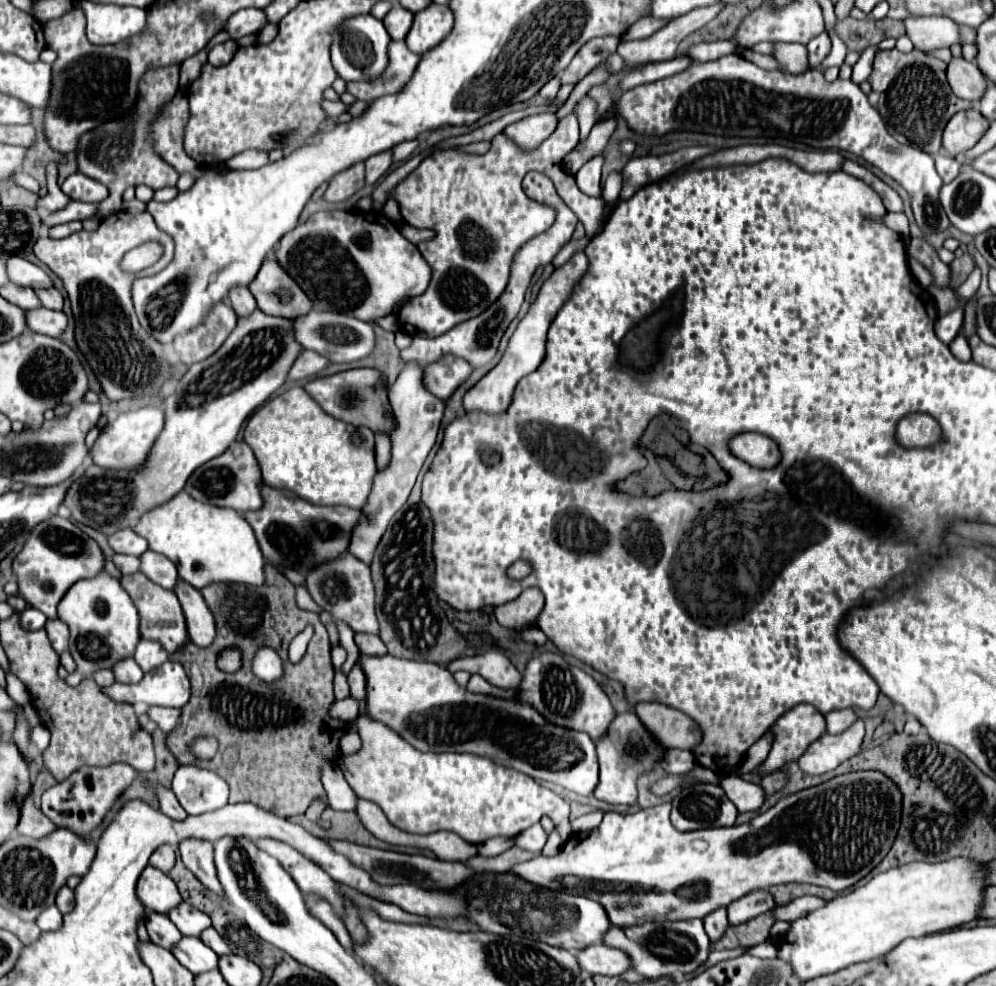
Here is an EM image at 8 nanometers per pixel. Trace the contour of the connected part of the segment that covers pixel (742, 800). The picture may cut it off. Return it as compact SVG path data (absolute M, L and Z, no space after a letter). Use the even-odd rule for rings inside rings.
M736 772L724 776L720 780L720 788L726 792L730 802L738 808L738 812L756 812L766 798L762 786L742 780Z

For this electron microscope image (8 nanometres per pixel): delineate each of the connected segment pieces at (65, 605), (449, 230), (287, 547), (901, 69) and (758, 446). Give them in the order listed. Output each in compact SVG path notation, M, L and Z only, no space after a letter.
M98 572L94 578L72 584L58 604L58 618L70 628L70 654L78 664L78 670L66 678L68 686L78 686L98 668L112 668L118 660L132 656L140 642L138 610L120 582L106 572Z
M568 114L536 150L520 152L512 140L496 134L490 152L482 156L458 148L434 152L392 190L390 196L398 200L400 214L410 226L436 232L432 240L418 244L420 254L432 268L432 282L422 296L410 298L398 312L398 322L404 332L428 338L440 336L456 324L484 312L488 300L496 300L504 292L514 252L530 238L546 232L556 220L552 206L540 204L524 194L522 178L528 172L542 172L554 182L558 196L584 222L586 238L594 238L604 228L604 202L580 192L574 176L560 170L562 158L576 144L578 120L574 114Z
M262 484L262 508L246 512L244 518L252 526L264 558L276 566L308 572L318 562L328 562L348 550L352 524L360 518L360 510L348 506L316 506L298 498L292 490L270 488Z
M878 50L872 62L872 74L868 78L874 92L880 94L878 112L886 122L888 134L900 144L914 144L928 154L938 154L942 148L942 130L948 120L974 104L954 96L946 80L946 62L926 56L920 50L908 54L892 50Z
M738 434L730 440L730 450L756 468L774 468L780 462L780 448L764 434Z

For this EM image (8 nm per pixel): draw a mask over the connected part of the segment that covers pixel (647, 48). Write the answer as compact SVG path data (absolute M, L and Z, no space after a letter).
M718 2L712 6L704 6L704 8L694 8L692 12L674 18L670 24L666 24L664 28L660 28L654 36L646 40L634 40L634 42L622 40L618 46L618 54L632 68L648 64L648 62L672 60L676 56L680 40L684 40L690 32L700 30L704 24L716 18L724 6L726 4Z

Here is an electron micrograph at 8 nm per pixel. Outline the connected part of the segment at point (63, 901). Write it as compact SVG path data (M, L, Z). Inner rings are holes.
M64 886L64 888L58 892L58 896L56 896L56 906L58 906L58 910L60 910L62 914L68 914L68 912L74 908L74 892L72 892L68 886Z

